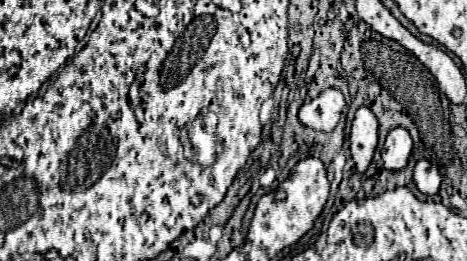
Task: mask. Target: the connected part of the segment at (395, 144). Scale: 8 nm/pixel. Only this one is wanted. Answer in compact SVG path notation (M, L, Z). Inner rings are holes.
M395 127L393 131L389 131L389 135L385 139L385 147L381 151L385 169L399 171L399 169L407 167L411 151L413 151L413 139L407 129Z

